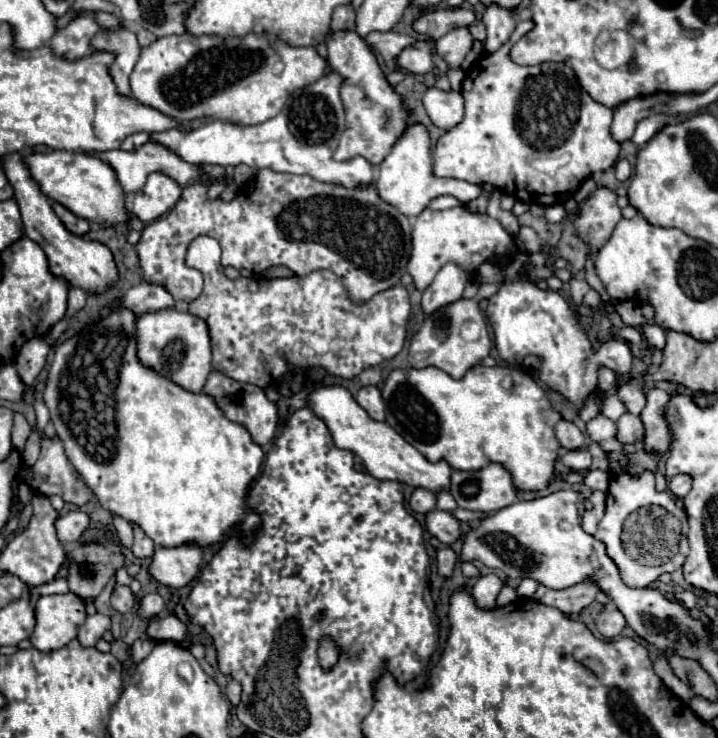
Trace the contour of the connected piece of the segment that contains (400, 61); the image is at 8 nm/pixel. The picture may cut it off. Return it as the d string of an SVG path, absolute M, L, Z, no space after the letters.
M420 41L420 47L410 45L410 47L402 49L394 61L400 69L404 69L408 73L428 73L434 69L432 51L434 51L434 47L430 43Z

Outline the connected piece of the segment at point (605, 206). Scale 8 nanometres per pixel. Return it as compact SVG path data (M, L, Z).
M596 187L574 219L574 231L592 253L598 253L614 233L620 219L622 213L618 207L618 195L608 187Z

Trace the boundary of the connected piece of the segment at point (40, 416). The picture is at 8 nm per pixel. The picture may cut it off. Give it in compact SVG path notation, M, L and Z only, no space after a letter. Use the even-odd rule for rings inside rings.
M36 400L34 408L36 413L36 425L39 433L41 434L45 426L50 421L50 413L42 400Z

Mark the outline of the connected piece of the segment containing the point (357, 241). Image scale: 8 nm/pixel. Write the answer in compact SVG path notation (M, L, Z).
M260 169L260 171L254 175L254 179L252 179L248 185L244 185L244 187L240 189L240 193L236 195L236 199L230 201L230 203L224 203L222 199L208 201L206 189L208 189L206 183L194 183L194 185L186 187L186 189L182 191L182 197L180 197L180 201L176 203L176 207L174 207L166 217L152 221L152 223L142 231L142 237L140 237L138 245L136 245L138 257L140 257L140 269L142 269L144 279L150 281L150 283L160 283L160 285L164 285L164 287L176 297L176 301L186 301L186 303L190 303L190 301L194 301L194 299L200 295L200 291L202 291L202 273L196 271L196 269L188 269L188 267L184 265L184 255L186 255L188 243L190 243L192 239L196 239L198 235L214 237L214 239L220 243L220 247L222 247L222 265L224 265L224 267L230 265L230 267L236 267L236 269L248 269L248 271L252 271L252 273L262 273L262 271L266 271L266 269L270 269L270 267L274 267L274 265L284 265L284 267L292 269L296 275L308 275L308 273L312 273L312 271L316 271L316 269L330 269L332 273L336 273L336 275L340 277L340 281L344 283L344 287L346 287L346 291L348 291L350 301L356 303L356 305L362 305L362 303L370 301L370 299L372 299L376 293L380 293L380 291L386 291L386 289L392 289L392 287L402 285L400 279L402 279L402 275L406 273L408 257L412 255L412 237L410 237L410 235L412 235L412 223L410 223L410 219L408 219L406 215L402 215L394 205L388 205L388 203L376 193L376 187L374 187L374 185L368 185L368 187L364 187L364 189L348 189L348 187L344 187L344 185L332 185L332 183L316 181L316 179L308 177L308 175L290 175L290 173L276 173L276 171L270 171L270 169Z

